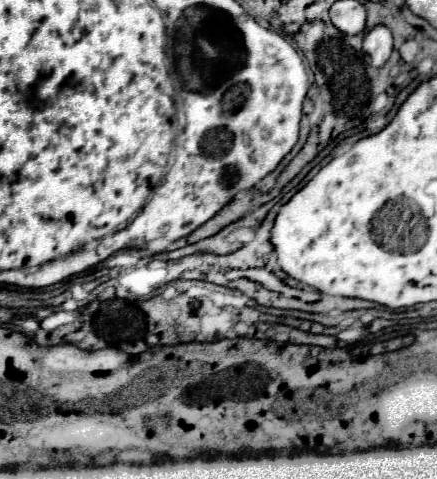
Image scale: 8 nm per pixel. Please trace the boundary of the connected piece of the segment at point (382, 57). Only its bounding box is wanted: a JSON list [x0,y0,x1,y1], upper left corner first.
[363,25,393,67]

